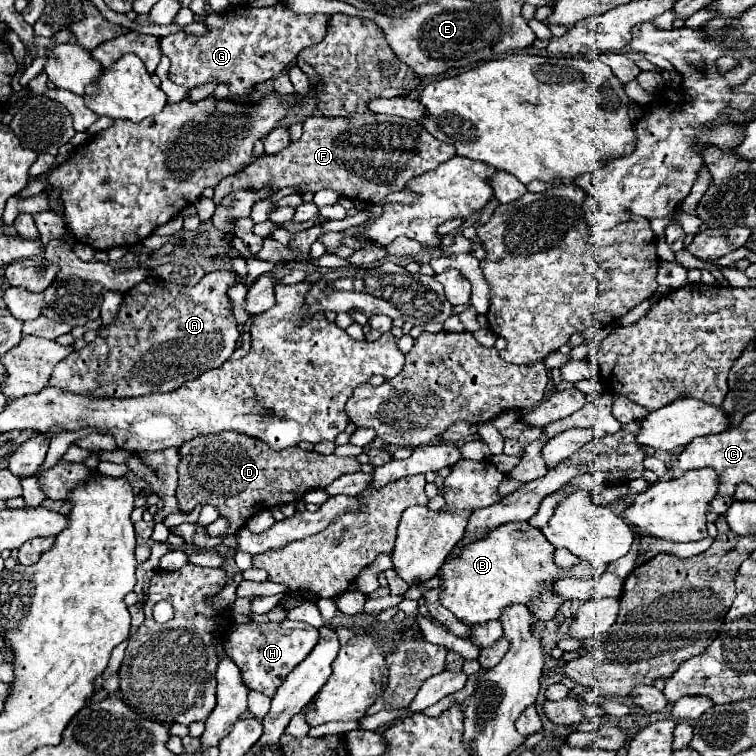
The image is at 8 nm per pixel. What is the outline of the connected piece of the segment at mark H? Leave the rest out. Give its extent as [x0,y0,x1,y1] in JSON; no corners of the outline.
[224,620,318,696]

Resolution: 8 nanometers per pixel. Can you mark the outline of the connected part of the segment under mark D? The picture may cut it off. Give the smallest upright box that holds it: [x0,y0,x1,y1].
[176,434,360,534]

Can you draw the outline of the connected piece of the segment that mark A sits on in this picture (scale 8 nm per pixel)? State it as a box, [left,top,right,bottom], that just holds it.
[48,270,238,398]

